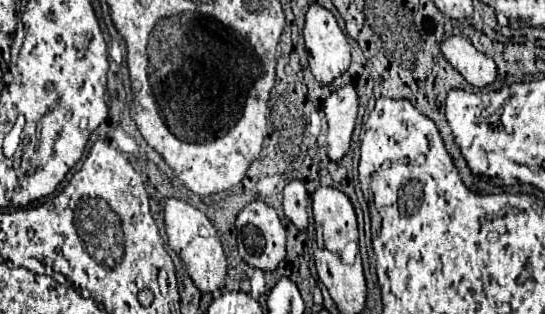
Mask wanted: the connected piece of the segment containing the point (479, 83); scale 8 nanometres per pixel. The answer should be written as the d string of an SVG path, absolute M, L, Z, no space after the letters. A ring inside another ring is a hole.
M450 36L440 42L442 56L476 88L484 88L496 78L496 64L478 52L464 36Z

